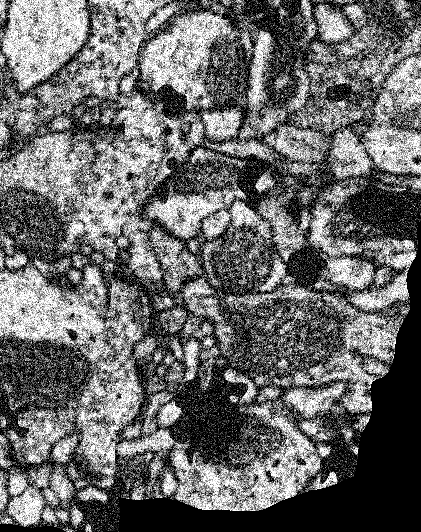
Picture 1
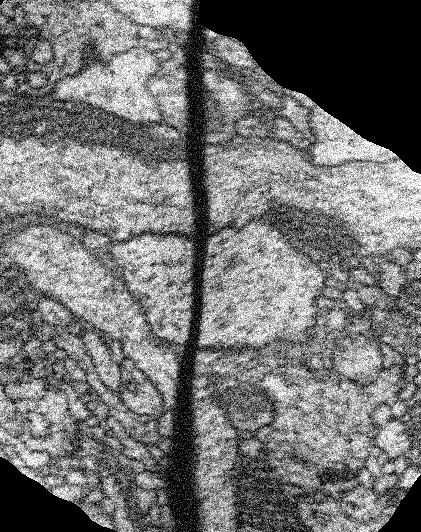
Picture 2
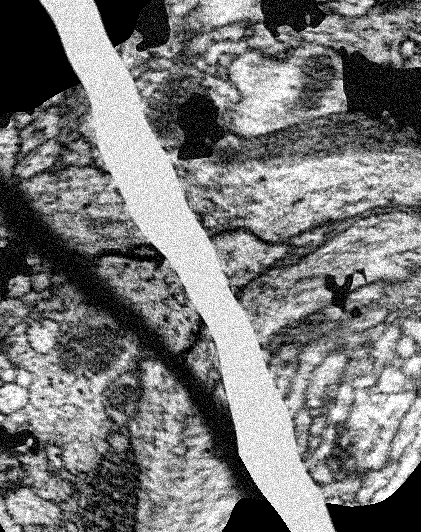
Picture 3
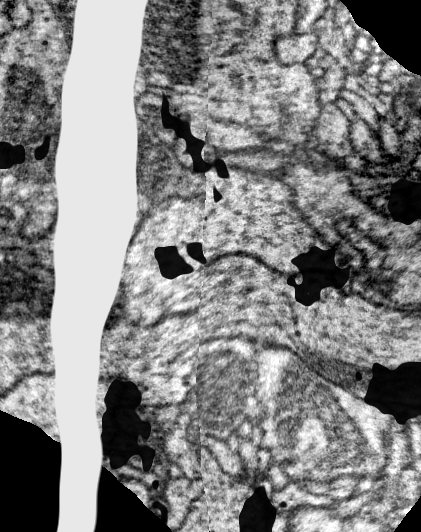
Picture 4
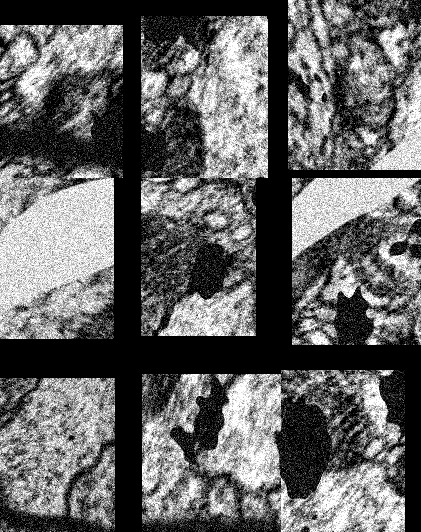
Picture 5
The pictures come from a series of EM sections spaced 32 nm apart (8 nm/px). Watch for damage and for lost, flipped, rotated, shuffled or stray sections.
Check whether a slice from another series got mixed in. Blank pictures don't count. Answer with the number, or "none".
1

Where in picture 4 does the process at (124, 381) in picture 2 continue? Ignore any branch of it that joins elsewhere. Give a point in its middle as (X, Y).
(332, 129)

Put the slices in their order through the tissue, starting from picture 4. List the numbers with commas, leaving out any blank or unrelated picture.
4, 5, 3, 2

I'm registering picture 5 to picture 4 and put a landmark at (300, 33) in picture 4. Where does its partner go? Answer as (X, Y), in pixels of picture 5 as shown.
(0, 55)

